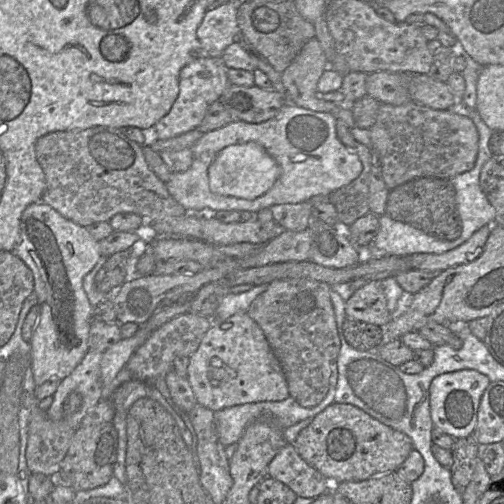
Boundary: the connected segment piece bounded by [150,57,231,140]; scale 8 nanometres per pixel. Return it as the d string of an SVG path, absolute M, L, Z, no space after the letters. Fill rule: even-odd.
M221 57L196 58L184 66L179 75L178 96L170 111L153 126L150 137L167 140L197 129L209 106L219 100L231 85L228 79L228 69Z

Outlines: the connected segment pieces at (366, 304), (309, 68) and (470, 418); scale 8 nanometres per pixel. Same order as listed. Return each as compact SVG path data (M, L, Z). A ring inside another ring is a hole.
M369 280L345 302L346 317L385 327L391 321L381 280Z
M316 38L309 40L282 73L286 102L334 115L342 109L352 110L353 101L331 102L323 100L318 94L318 81L326 68L328 61L321 44Z
M460 370L436 376L430 385L430 414L434 428L454 439L466 438L474 433L478 408L489 378L476 370Z

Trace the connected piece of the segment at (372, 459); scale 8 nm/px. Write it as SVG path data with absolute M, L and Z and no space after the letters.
M332 403L292 443L299 455L333 483L365 481L395 472L414 449L411 438L346 403Z

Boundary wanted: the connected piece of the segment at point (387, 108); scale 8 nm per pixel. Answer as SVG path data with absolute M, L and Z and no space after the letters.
M410 101L394 106L381 104L377 118L370 127L372 148L377 151L382 166L382 175L389 190L416 178L451 179L475 166L478 155L479 134L474 122L449 110L436 110Z

